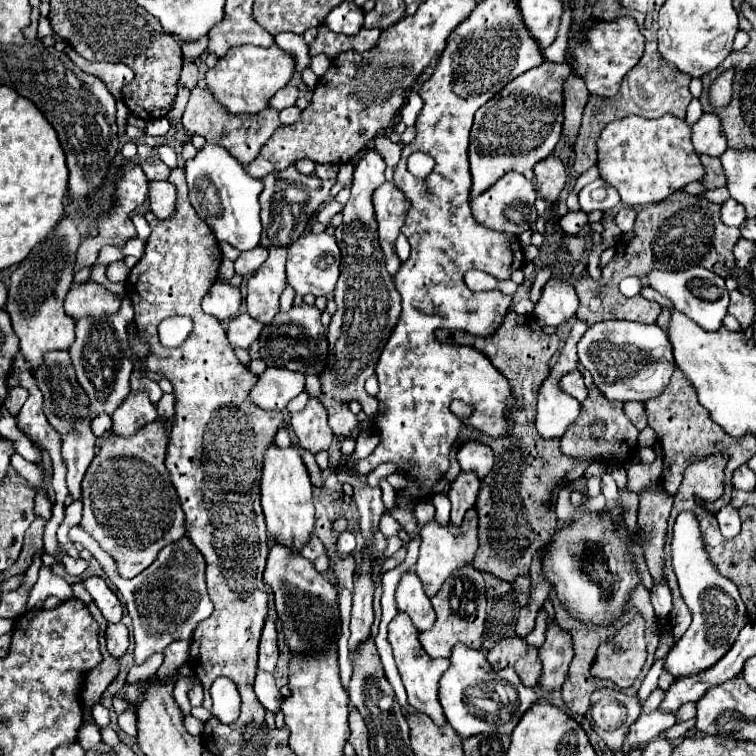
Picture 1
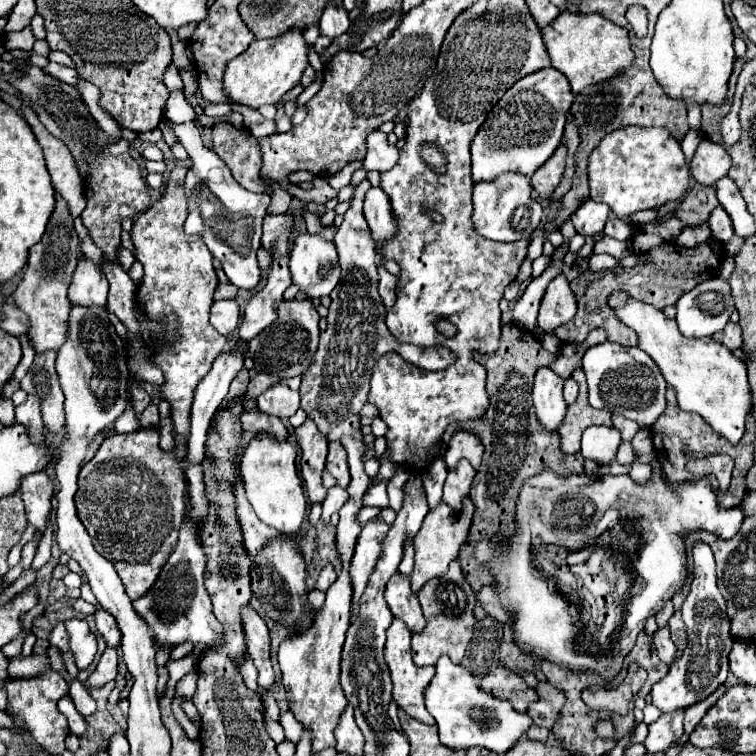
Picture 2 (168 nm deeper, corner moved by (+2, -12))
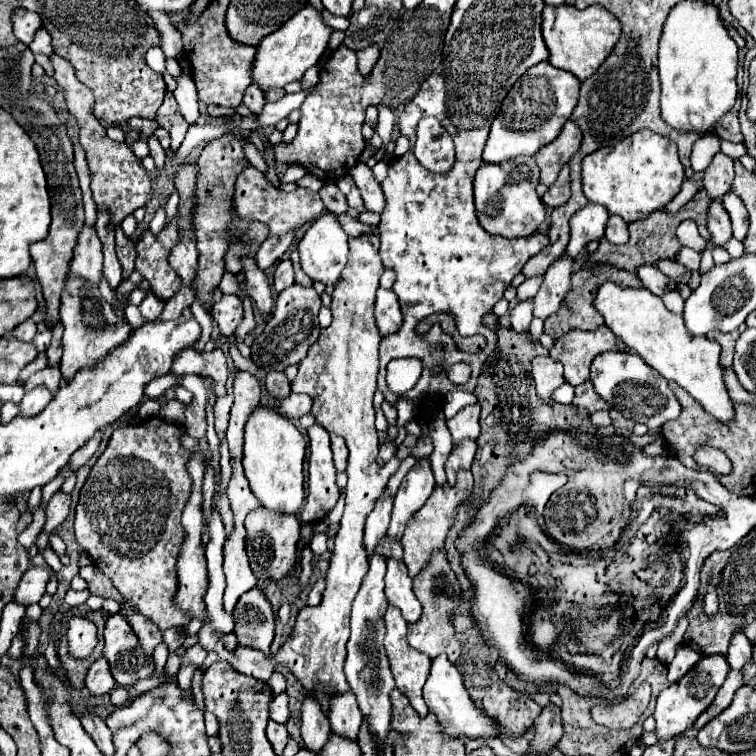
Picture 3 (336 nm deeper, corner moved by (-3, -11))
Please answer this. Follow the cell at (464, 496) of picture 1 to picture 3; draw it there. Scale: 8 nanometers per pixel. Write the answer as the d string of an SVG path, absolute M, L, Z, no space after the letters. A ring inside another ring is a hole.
M462 441L458 447L452 449L448 461L446 461L446 475L448 475L448 485L454 485L456 473L460 469L472 469L474 463L474 453L476 453L476 443L474 441Z

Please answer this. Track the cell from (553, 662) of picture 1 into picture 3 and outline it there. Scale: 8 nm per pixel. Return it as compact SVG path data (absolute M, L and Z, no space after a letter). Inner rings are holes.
M550 703L548 707L542 709L542 713L538 715L538 719L534 721L534 739L532 739L532 747L528 749L532 751L550 751L556 741L562 737L562 717L560 717L560 707L556 707L554 703Z

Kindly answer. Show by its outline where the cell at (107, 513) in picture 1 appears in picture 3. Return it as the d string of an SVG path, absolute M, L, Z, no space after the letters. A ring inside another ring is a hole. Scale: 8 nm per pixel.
M144 419L138 425L118 427L106 451L94 463L82 491L80 501L76 505L76 541L78 545L88 551L94 565L102 569L114 583L114 587L130 601L134 589L134 605L142 615L152 619L162 631L170 627L186 627L186 615L174 607L170 601L178 589L176 585L176 557L184 539L184 531L180 525L182 507L190 497L190 475L186 471L186 461L190 459L190 451L180 445L182 429L160 419Z

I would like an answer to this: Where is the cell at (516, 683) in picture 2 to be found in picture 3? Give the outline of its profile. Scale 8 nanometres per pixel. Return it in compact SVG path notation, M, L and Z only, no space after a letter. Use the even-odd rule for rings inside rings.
M496 681L488 687L482 699L482 707L498 721L502 733L512 733L514 737L532 727L534 719L542 711L542 707L530 695L522 695L516 689L506 687L502 681Z

